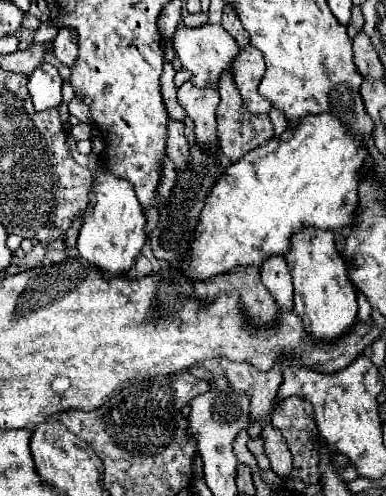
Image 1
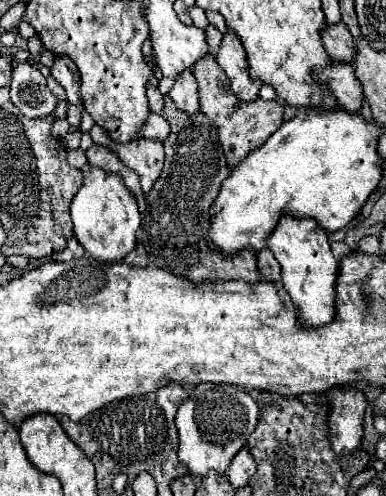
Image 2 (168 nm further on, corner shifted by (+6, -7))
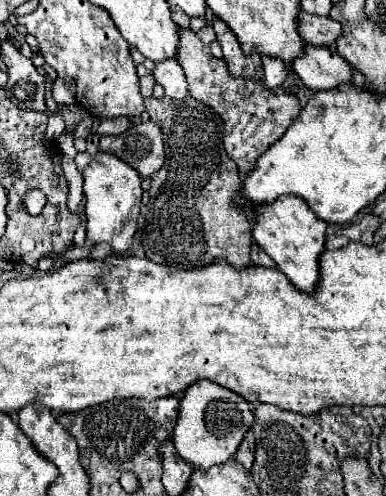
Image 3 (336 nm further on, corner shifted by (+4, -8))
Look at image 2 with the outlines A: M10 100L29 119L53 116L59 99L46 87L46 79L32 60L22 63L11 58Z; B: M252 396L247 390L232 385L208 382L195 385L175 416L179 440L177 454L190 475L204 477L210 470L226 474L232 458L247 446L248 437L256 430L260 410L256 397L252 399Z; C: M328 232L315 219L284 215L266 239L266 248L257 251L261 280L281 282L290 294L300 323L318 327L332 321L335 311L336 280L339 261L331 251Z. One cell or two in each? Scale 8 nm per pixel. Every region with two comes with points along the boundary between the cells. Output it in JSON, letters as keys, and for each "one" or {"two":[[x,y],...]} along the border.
{"A":"one","B":"one","C":{"two":[[266,248],[279,265],[281,281]]}}

